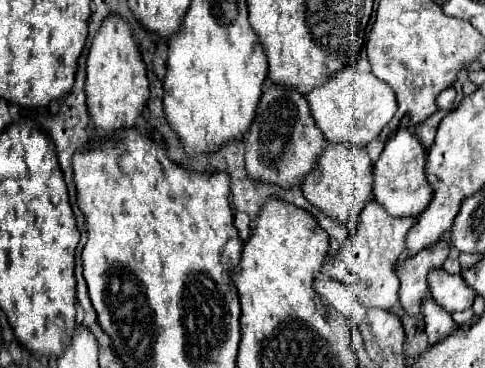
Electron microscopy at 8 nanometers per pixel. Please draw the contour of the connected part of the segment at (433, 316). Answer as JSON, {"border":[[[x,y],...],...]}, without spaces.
{"border":[[[430,294],[422,302],[422,316],[424,316],[424,332],[428,334],[430,346],[444,340],[454,330],[452,316],[444,308],[440,308]]]}

